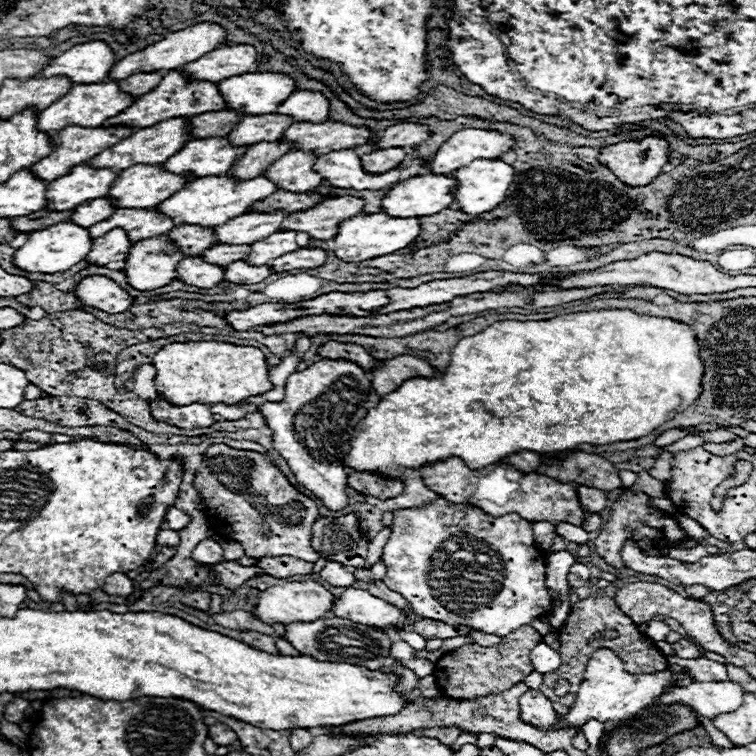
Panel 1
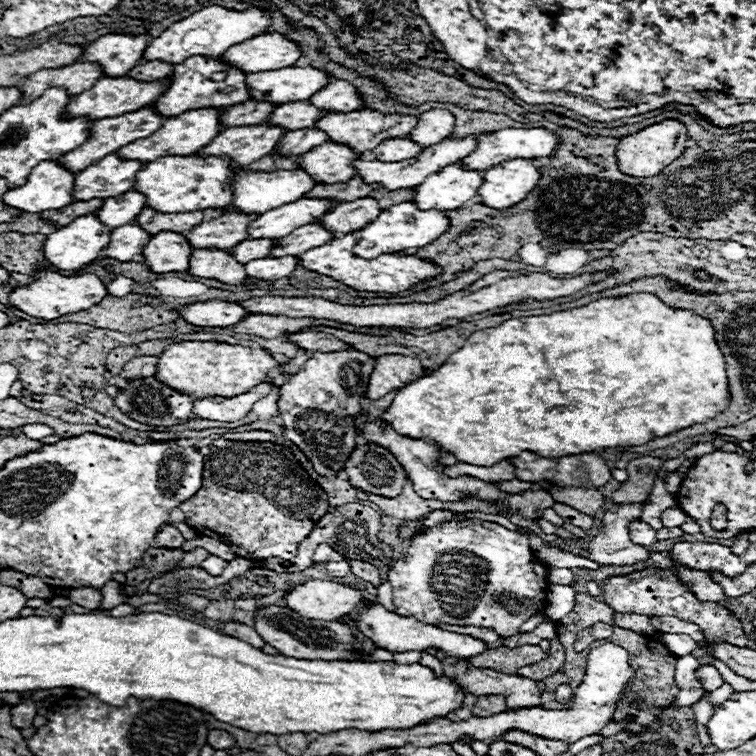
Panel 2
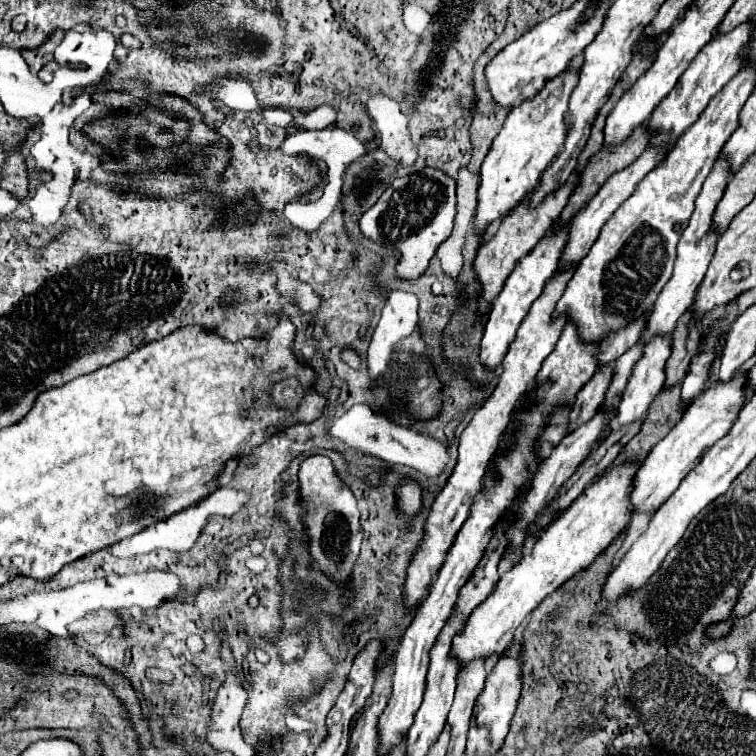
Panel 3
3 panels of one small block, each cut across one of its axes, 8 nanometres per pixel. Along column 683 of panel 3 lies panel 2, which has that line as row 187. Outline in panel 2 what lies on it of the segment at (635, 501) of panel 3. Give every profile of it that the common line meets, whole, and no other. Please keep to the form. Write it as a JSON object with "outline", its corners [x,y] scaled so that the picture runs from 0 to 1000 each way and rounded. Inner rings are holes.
{"outline":[[[598,217],[593,225],[571,230],[566,241],[550,246],[548,267],[558,278],[603,278],[622,262],[632,259],[638,241],[640,235],[632,225]]]}

